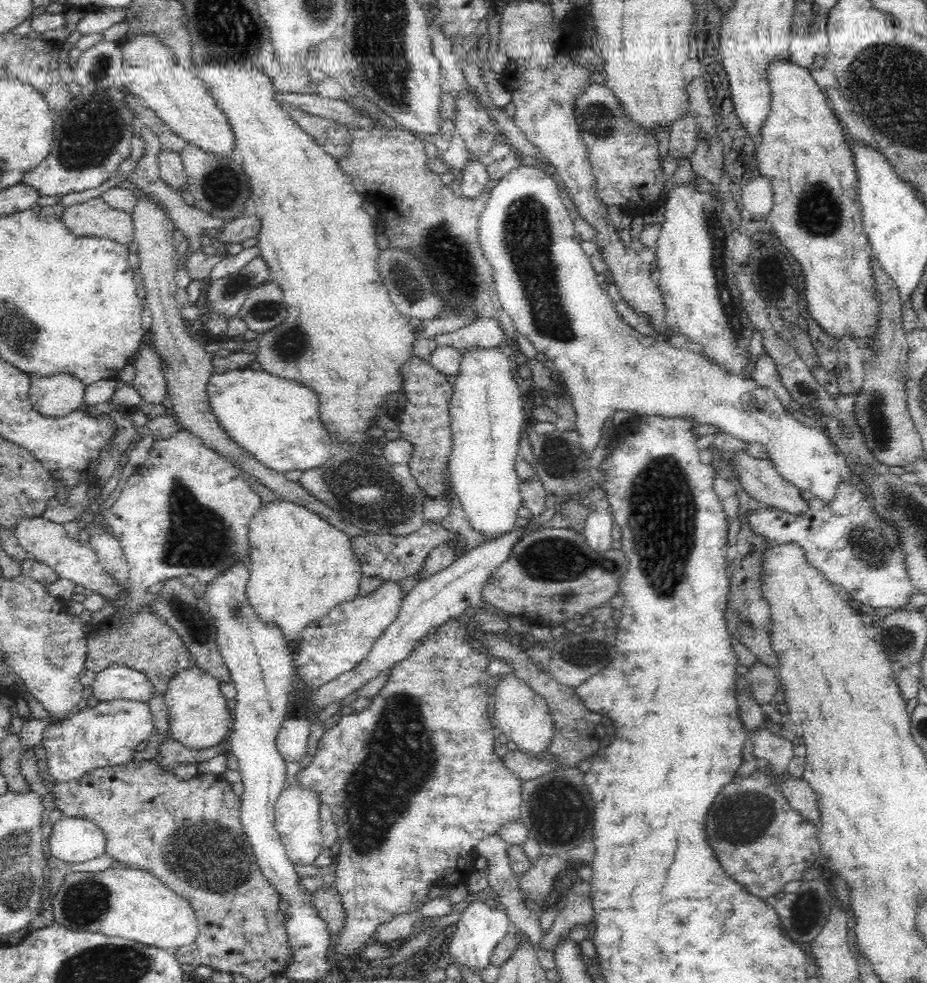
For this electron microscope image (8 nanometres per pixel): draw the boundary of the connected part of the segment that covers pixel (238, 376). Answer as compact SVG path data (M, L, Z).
M246 366L224 373L214 373L207 384L207 395L211 411L220 427L238 446L271 470L285 473L318 468L336 451L332 436L321 420L318 395L301 382L278 377L263 368L252 370Z

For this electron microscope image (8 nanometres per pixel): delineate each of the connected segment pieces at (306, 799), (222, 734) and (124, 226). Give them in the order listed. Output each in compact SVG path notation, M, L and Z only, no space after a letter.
M300 784L286 787L275 802L275 829L282 838L287 857L295 866L313 864L323 849L320 822L322 804L323 802L316 792Z
M192 663L176 673L170 680L164 703L168 707L172 740L199 749L227 742L233 718L228 713L226 698L220 690L220 682L206 670Z
M92 198L82 204L73 204L63 217L70 231L79 237L113 240L121 245L133 243L133 217L101 200Z

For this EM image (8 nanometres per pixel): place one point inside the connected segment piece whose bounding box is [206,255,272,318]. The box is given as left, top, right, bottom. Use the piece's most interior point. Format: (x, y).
(227, 295)

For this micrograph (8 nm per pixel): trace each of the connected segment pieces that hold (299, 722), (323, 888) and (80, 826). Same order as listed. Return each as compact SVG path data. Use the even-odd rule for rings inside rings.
M310 719L283 720L278 727L275 745L286 763L299 763L307 754Z
M322 884L309 895L310 905L314 905L314 911L325 924L329 935L340 936L346 922L346 911L336 885Z
M63 816L46 830L47 853L62 862L86 862L104 856L108 839L102 827L83 818Z

